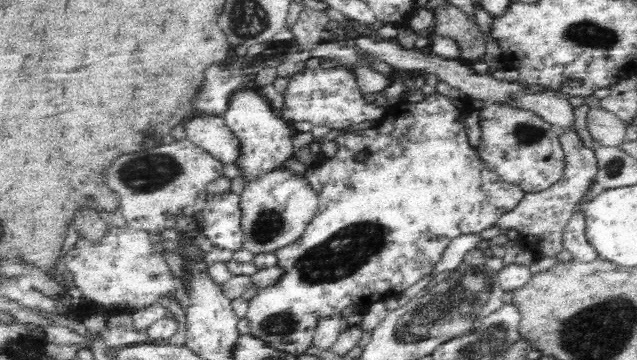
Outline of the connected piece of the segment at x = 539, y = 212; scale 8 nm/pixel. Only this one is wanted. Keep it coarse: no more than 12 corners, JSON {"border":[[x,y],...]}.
{"border":[[559,131],[562,178],[496,224],[516,230],[536,257],[556,257],[562,232],[595,184],[595,150]]}

